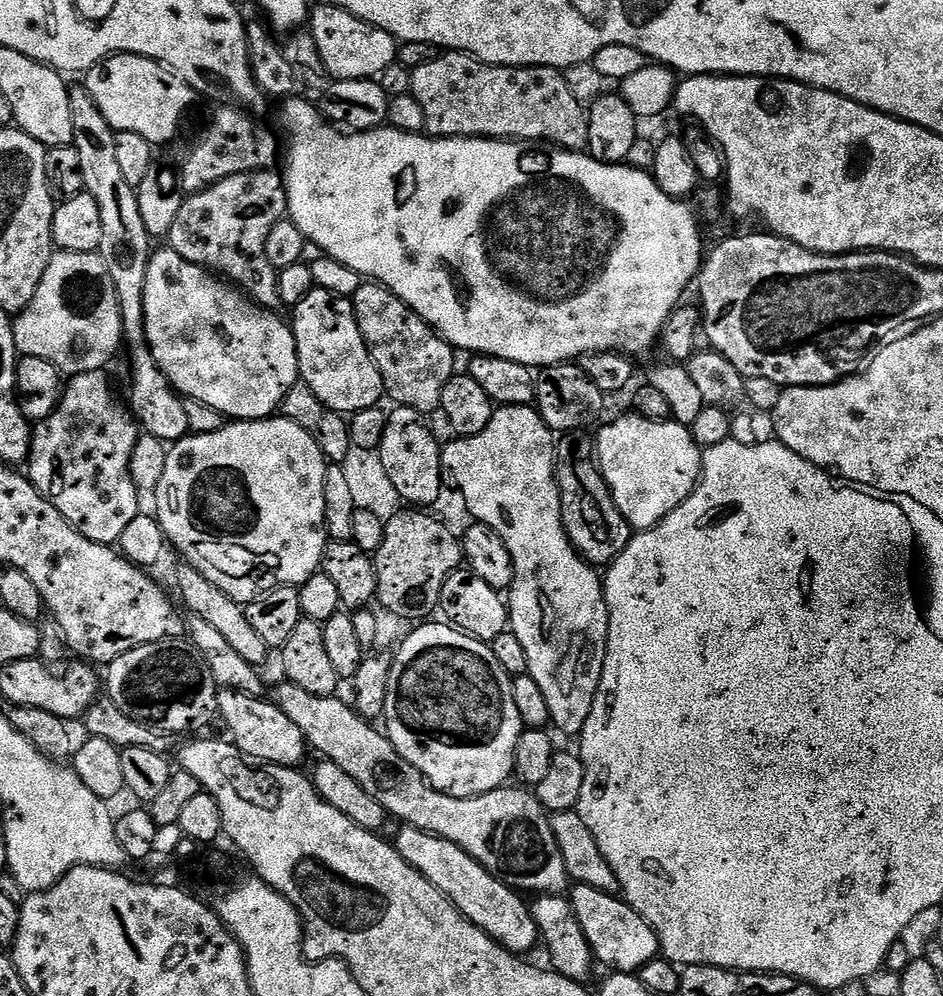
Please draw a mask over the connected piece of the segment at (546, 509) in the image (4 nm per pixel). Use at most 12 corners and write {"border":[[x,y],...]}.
{"border":[[500,406],[440,469],[514,568],[510,630],[576,738],[608,649],[552,429]]}

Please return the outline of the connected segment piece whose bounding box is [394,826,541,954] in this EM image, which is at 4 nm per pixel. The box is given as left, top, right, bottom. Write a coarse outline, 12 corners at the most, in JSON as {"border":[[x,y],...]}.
{"border":[[404,826],[396,853],[508,952],[529,901],[454,842]]}

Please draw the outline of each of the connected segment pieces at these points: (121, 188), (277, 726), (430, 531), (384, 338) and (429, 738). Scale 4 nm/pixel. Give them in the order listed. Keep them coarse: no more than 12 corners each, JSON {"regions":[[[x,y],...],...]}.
{"regions":[[[87,87],[68,97],[98,254],[132,363],[132,415],[165,442],[190,432],[144,329],[154,244],[122,178],[116,132]],[[233,688],[216,710],[253,762],[296,768],[302,730],[271,699]],[[399,510],[374,554],[376,600],[420,622],[464,560],[461,537]],[[379,282],[350,299],[393,405],[431,414],[457,353]],[[424,622],[388,741],[439,792],[505,787],[525,731],[485,641]]]}

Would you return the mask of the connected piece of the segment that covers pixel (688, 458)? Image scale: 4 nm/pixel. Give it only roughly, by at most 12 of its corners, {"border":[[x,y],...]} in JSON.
{"border":[[620,416],[596,463],[644,532],[690,498],[704,457],[689,425]]}

